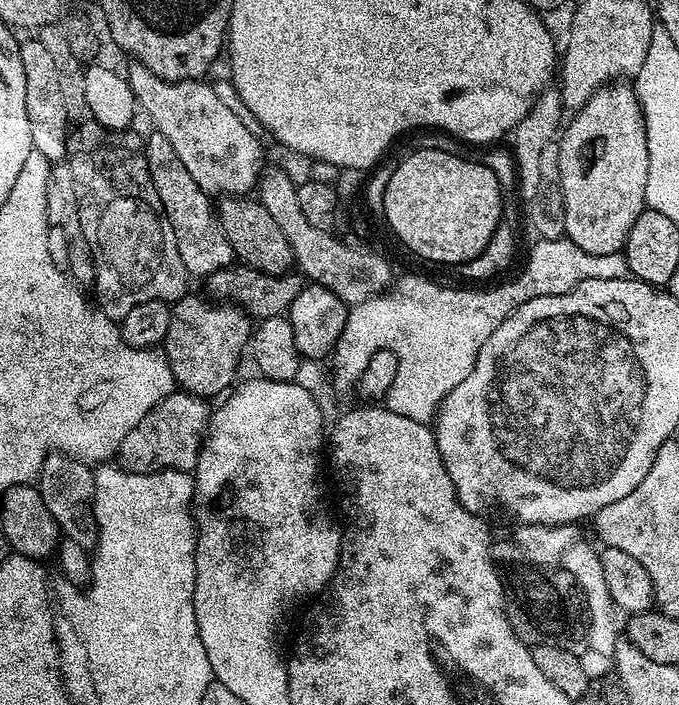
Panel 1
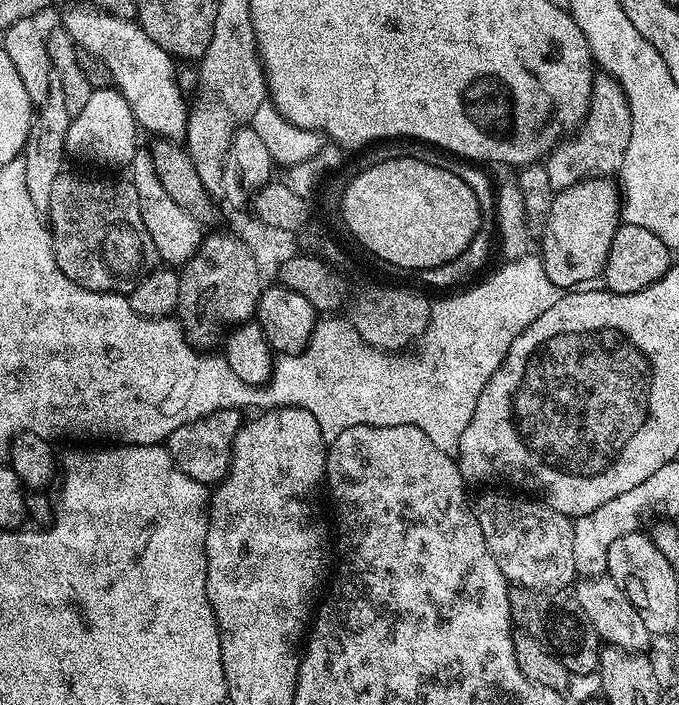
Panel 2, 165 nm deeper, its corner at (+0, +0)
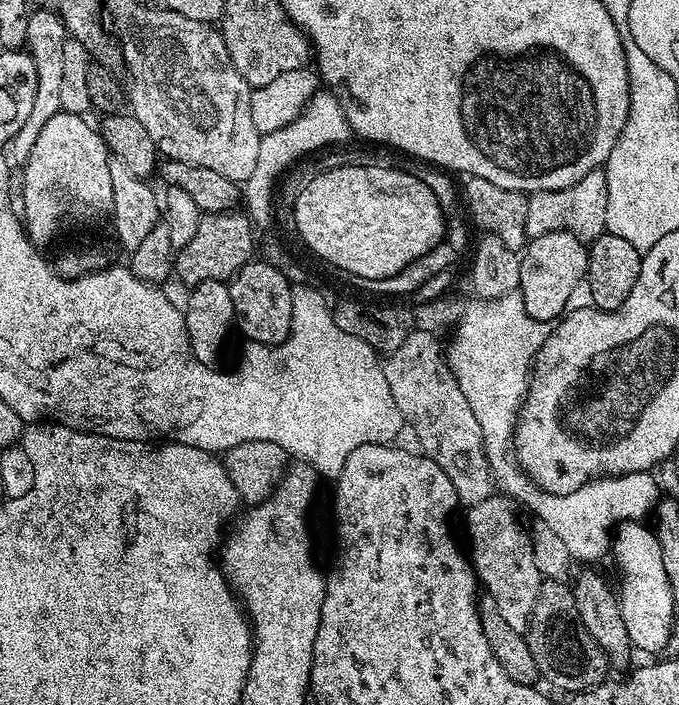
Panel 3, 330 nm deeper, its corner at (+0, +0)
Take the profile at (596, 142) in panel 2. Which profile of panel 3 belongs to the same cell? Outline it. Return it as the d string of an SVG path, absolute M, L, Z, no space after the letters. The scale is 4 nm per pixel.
M597 170L576 180L569 188L533 191L528 196L526 234L531 238L551 232L569 232L585 242L598 239L606 230L606 186L603 171Z

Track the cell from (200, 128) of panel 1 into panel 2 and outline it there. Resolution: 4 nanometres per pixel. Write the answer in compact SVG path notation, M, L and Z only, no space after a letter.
M95 3L92 4L72 4L64 12L62 27L66 29L70 38L75 42L80 50L87 50L92 55L103 60L112 75L112 84L120 89L120 93L130 102L130 110L134 114L137 125L144 128L158 138L180 138L189 131L188 128L188 104L184 101L184 92L180 89L180 84L176 81L176 72L172 69L173 57L169 56L158 42L154 42L146 34L146 30L140 28L135 19L127 20L111 16L108 12L103 12Z

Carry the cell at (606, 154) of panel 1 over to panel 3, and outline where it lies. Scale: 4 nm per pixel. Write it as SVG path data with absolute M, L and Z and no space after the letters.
M551 232L531 237L520 256L518 291L524 299L526 314L530 314L530 318L535 320L549 322L563 317L566 309L573 303L571 300L576 287L585 283L587 275L588 248L585 241L569 232Z

